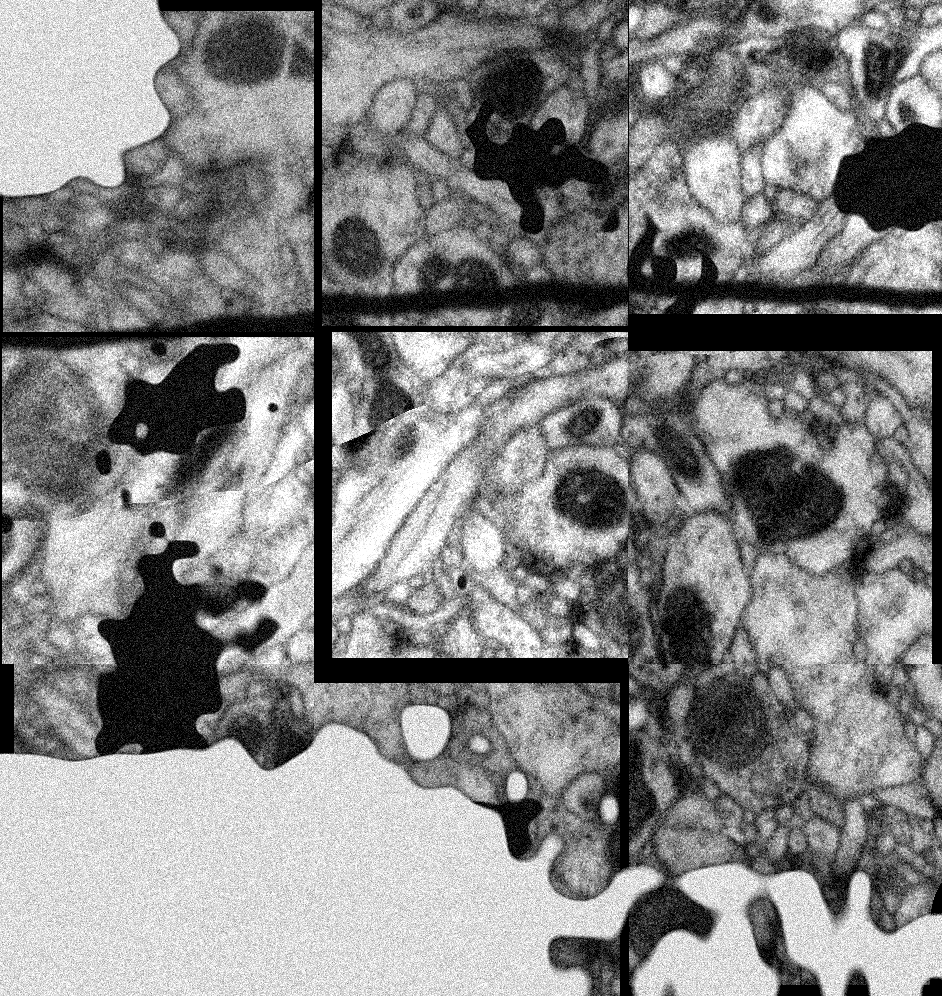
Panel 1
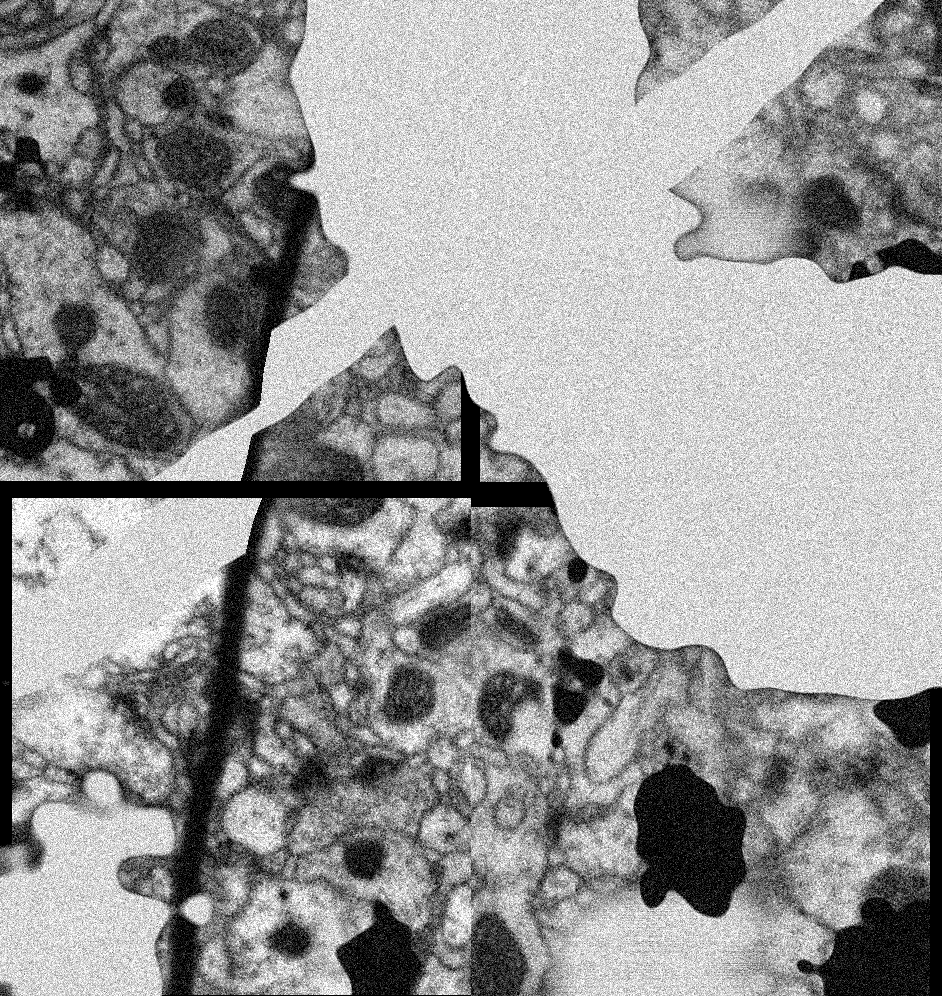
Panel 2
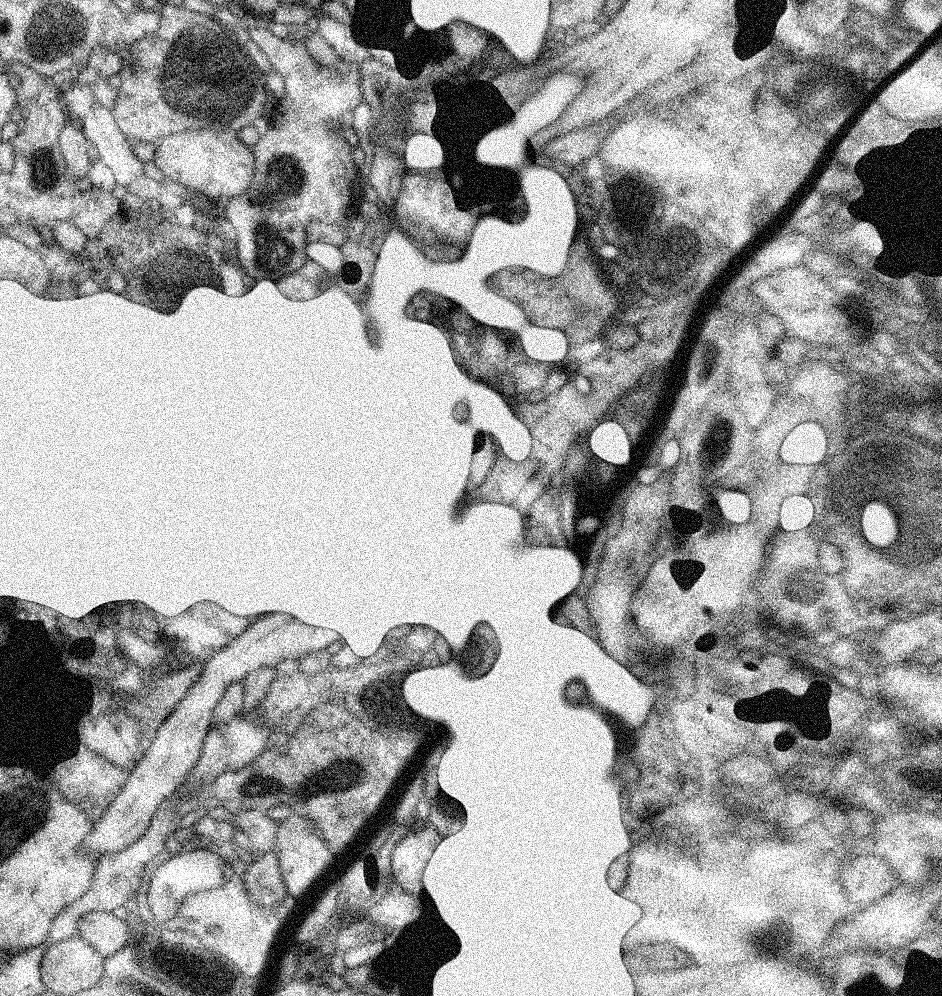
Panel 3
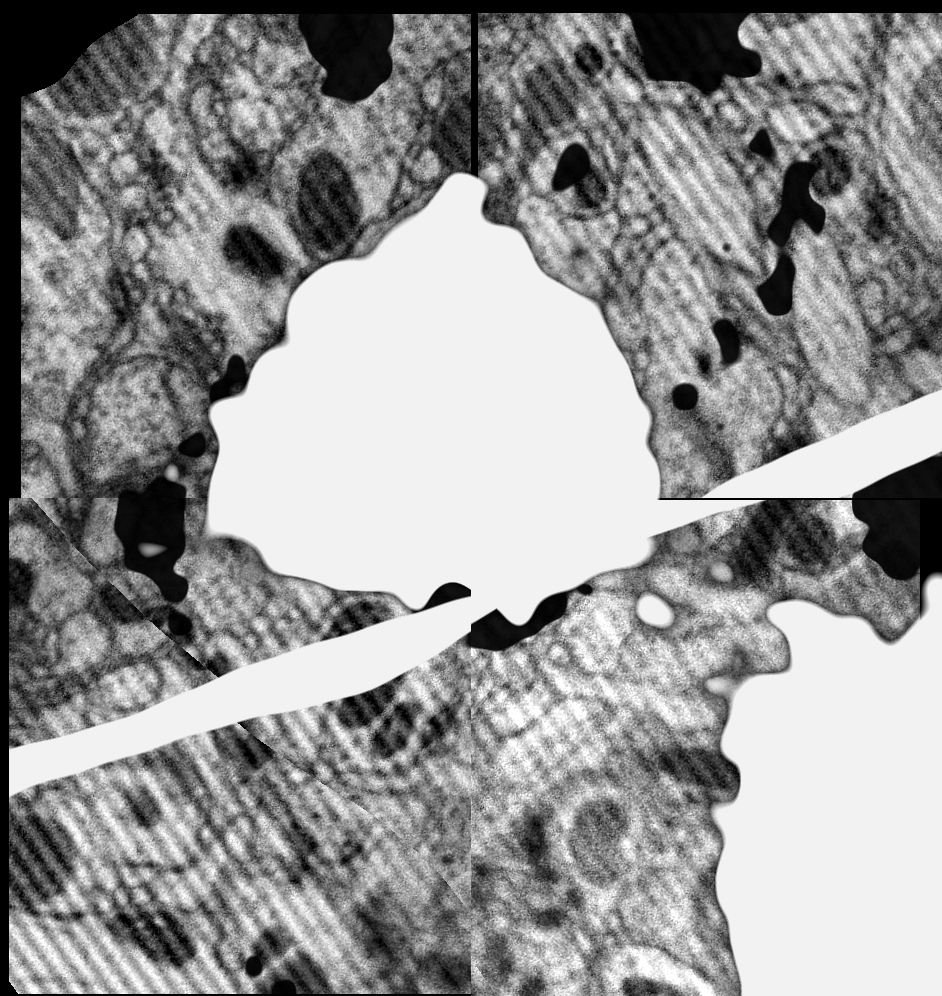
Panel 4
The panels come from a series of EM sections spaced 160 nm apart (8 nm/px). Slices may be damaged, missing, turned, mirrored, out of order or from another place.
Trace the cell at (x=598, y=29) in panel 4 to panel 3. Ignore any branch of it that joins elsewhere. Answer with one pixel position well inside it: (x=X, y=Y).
(x=212, y=162)

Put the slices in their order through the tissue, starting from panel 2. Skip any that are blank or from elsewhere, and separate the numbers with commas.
2, 4, 1, 3

